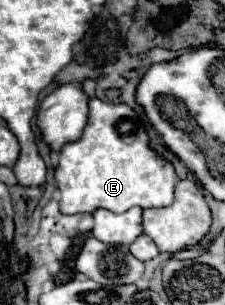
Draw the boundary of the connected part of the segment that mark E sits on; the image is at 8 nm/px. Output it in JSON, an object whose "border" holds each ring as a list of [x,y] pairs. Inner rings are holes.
{"border":[[[90,98],[88,124],[82,138],[68,142],[60,150],[56,180],[60,188],[60,212],[80,214],[106,208],[110,212],[126,212],[132,206],[162,208],[172,204],[174,186],[178,182],[168,160],[150,148],[148,122],[126,104],[110,104]]]}

